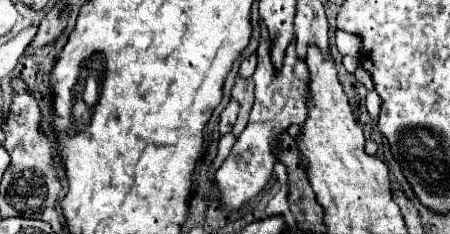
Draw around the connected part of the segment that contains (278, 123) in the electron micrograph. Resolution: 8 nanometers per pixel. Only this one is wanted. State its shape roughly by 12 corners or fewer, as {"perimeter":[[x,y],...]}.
{"perimeter":[[260,25],[250,121],[216,171],[238,211],[266,187],[274,147],[308,115],[308,67],[292,41],[274,73]]}

